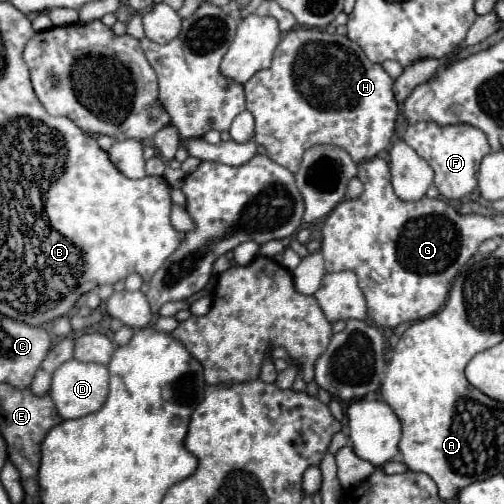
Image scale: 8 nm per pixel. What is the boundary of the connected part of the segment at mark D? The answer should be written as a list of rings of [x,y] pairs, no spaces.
[[[69,360],[53,374],[53,384],[51,384],[49,394],[51,394],[51,398],[57,406],[59,416],[65,418],[65,420],[73,420],[73,418],[81,418],[81,416],[87,416],[91,412],[97,412],[103,406],[103,402],[107,400],[107,394],[109,394],[107,366]]]

